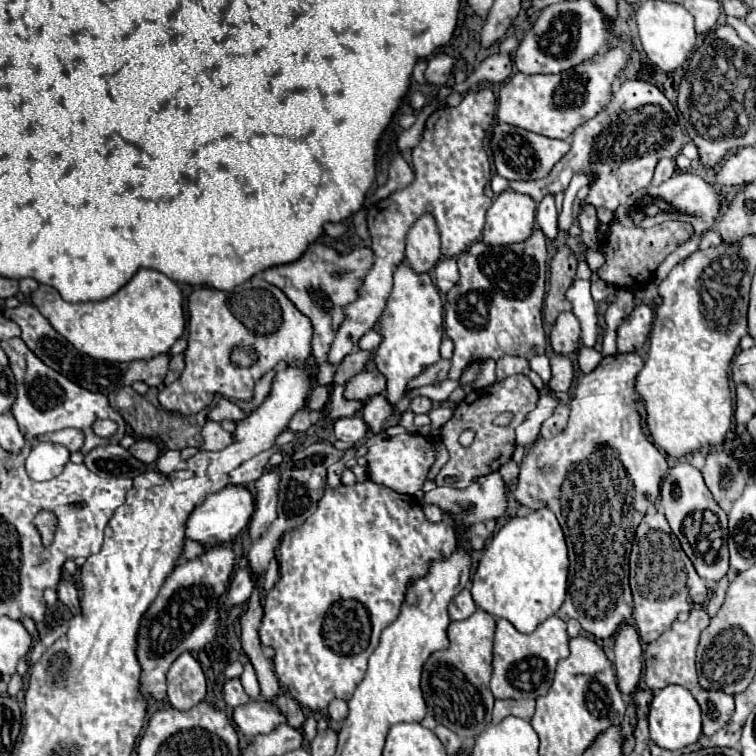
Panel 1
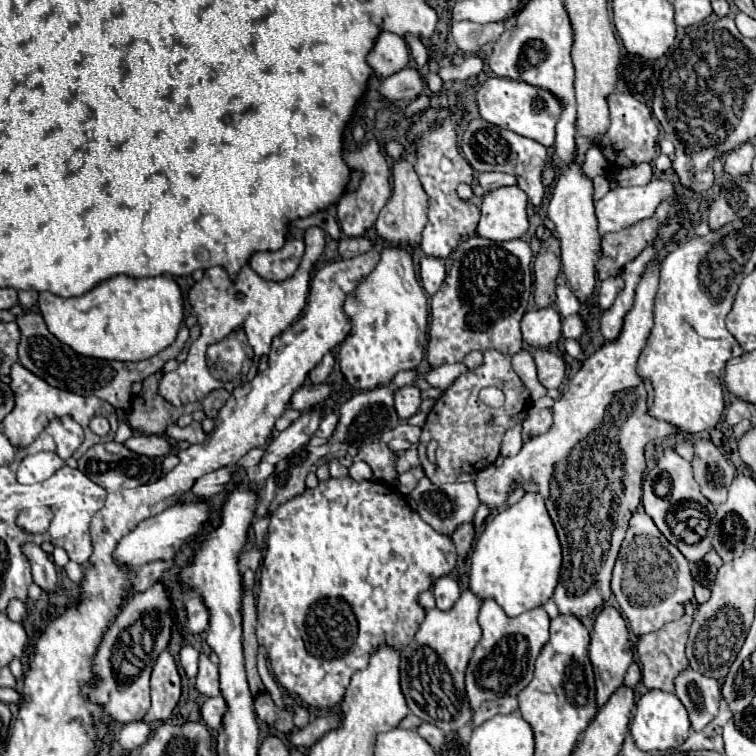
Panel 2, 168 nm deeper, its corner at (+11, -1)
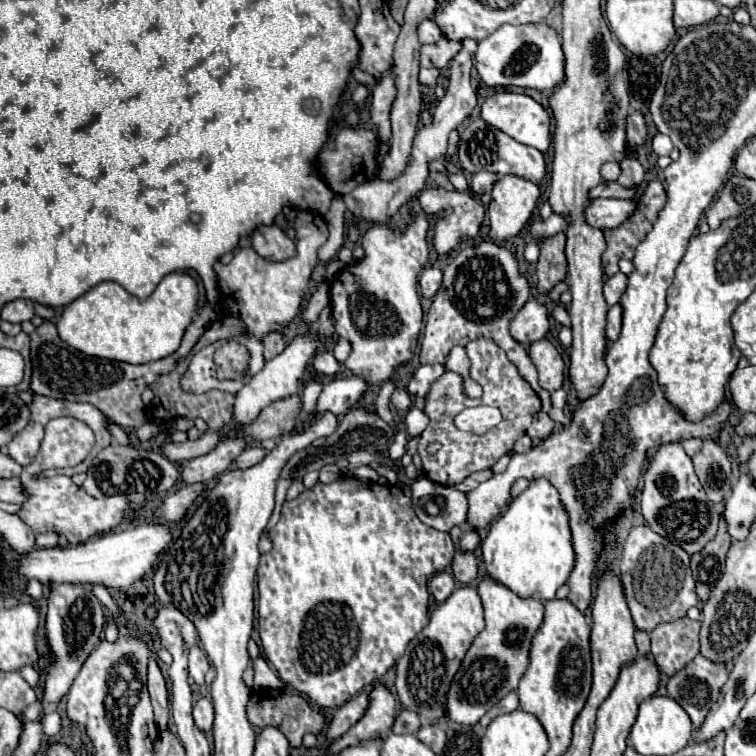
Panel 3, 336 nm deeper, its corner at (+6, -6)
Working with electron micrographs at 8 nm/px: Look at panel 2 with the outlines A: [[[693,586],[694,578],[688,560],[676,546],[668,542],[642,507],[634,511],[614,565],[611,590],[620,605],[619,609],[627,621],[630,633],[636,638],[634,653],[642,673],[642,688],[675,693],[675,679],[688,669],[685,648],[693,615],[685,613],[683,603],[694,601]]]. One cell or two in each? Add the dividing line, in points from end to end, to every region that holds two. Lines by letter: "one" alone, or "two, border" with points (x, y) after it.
A: two, border (684, 612), (677, 619), (665, 623), (656, 631), (651, 631), (636, 638)

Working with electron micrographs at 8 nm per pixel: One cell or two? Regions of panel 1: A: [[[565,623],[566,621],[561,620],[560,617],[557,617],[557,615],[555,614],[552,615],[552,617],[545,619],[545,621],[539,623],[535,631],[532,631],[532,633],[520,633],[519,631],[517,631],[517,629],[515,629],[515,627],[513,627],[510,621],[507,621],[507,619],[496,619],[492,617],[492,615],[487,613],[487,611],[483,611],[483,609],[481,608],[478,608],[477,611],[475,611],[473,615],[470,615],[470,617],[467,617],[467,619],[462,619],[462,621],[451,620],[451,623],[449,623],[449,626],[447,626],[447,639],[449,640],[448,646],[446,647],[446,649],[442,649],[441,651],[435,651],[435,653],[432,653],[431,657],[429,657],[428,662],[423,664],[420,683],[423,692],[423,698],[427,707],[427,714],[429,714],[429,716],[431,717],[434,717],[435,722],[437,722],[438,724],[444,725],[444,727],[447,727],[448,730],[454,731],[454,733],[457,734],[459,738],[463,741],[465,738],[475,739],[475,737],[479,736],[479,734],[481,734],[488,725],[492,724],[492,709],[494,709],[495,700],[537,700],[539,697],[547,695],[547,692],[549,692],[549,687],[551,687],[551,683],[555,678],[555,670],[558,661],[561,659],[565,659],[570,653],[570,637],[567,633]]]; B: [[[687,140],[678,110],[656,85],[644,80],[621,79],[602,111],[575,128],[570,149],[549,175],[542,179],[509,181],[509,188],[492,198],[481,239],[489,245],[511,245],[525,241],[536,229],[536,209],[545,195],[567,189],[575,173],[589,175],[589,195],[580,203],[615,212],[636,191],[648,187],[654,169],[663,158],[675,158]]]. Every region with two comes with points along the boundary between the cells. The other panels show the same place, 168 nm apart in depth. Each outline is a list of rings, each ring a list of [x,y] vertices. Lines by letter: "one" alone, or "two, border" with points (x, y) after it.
A: two, border (496, 619), (492, 641), (492, 668), (488, 683), (490, 692), (496, 699)
B: two, border (508, 189), (511, 188), (516, 192), (528, 194), (537, 202)

